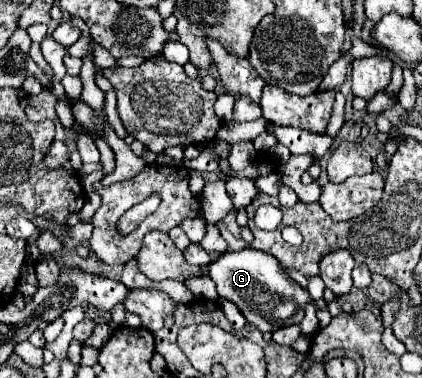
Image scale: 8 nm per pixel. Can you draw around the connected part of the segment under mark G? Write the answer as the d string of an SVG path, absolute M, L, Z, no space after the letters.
M256 248L224 252L218 260L208 264L208 276L214 280L218 296L236 304L242 316L260 332L276 332L278 328L300 324L304 308L310 302L308 292L288 276L278 260Z

